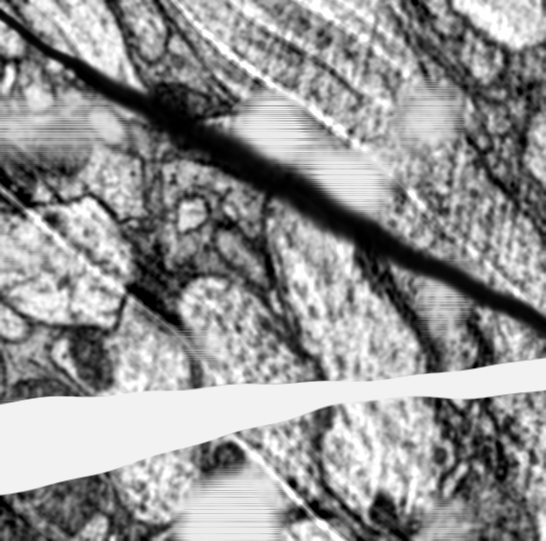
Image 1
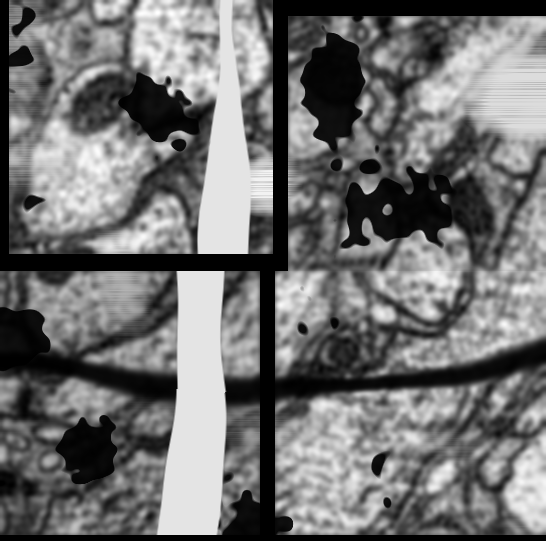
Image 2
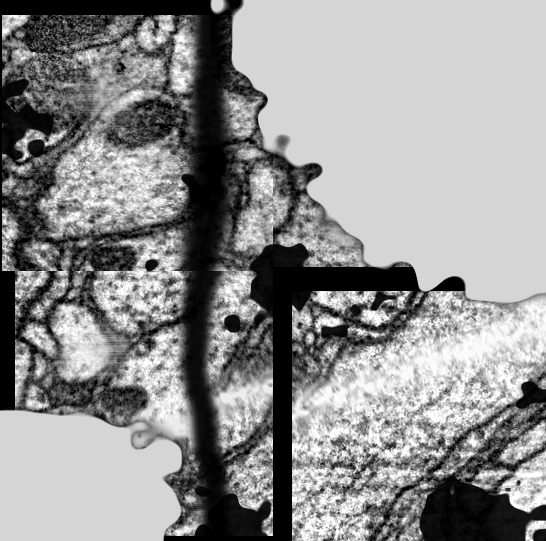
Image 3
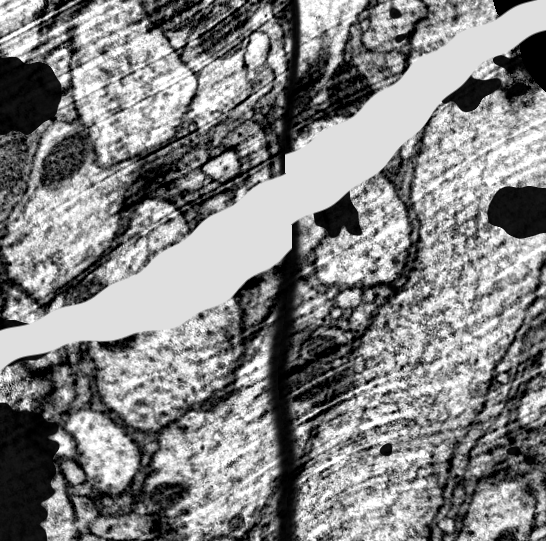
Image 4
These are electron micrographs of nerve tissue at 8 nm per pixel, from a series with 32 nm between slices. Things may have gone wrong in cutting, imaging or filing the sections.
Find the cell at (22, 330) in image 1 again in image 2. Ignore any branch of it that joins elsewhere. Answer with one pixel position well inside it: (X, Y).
(111, 3)

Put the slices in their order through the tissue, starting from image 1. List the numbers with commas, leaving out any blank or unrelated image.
1, 4, 3, 2

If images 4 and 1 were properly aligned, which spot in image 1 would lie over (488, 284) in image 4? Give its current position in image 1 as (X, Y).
(362, 52)

